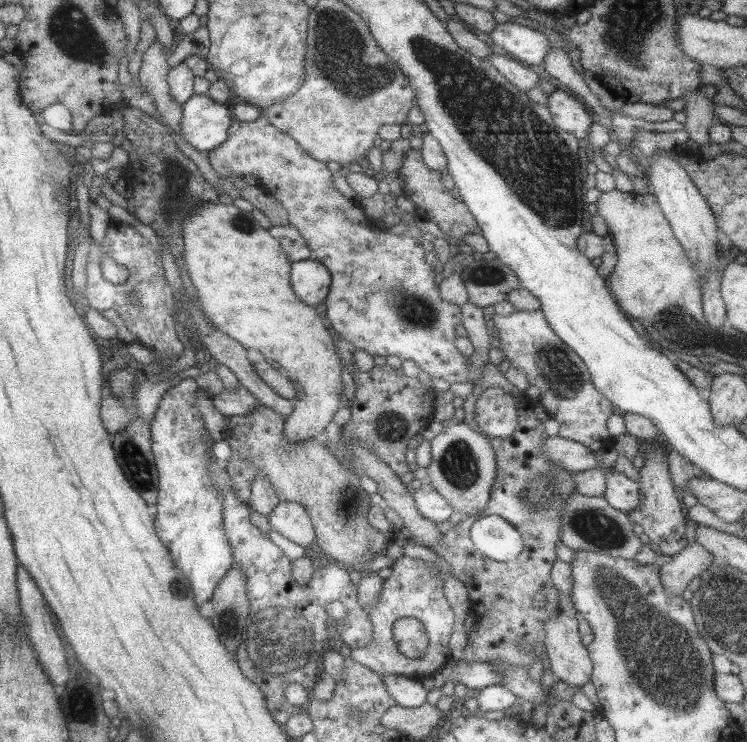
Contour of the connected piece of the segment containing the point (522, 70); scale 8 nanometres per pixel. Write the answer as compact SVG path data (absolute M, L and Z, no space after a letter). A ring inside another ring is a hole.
M493 50L488 54L489 64L492 64L513 86L523 92L529 88L538 86L539 78L537 74L529 69L529 66L523 66L515 59L505 58L505 55L499 55L499 51Z

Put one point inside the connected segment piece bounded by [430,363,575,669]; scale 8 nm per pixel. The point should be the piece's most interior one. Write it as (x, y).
(529, 491)

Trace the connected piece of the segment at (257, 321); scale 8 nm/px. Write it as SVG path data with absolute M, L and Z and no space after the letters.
M201 203L184 218L181 232L182 258L208 321L245 349L257 350L265 360L275 361L289 380L304 388L304 395L294 401L293 410L284 418L283 435L287 443L299 443L319 435L332 421L335 411L341 408L343 364L335 352L332 332L327 329L325 319L319 318L313 308L295 297L290 286L291 261L280 242L267 229L261 228L250 212L240 210L233 203Z

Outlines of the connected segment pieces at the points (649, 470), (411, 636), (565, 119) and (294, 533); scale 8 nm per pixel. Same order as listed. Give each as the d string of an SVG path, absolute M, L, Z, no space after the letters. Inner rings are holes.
M650 446L641 450L643 466L638 470L638 488L643 493L640 506L632 508L626 514L633 523L643 529L643 538L660 554L674 555L686 547L685 528L686 514L682 502L677 500L675 488L669 479L665 451L659 446Z
M411 617L399 618L393 623L392 639L400 654L407 658L419 658L428 647L423 625Z
M558 86L547 95L545 105L559 130L570 132L578 139L588 138L588 128L593 119L583 102Z
M278 501L266 518L271 531L278 532L299 546L309 546L315 540L311 519L297 502Z

